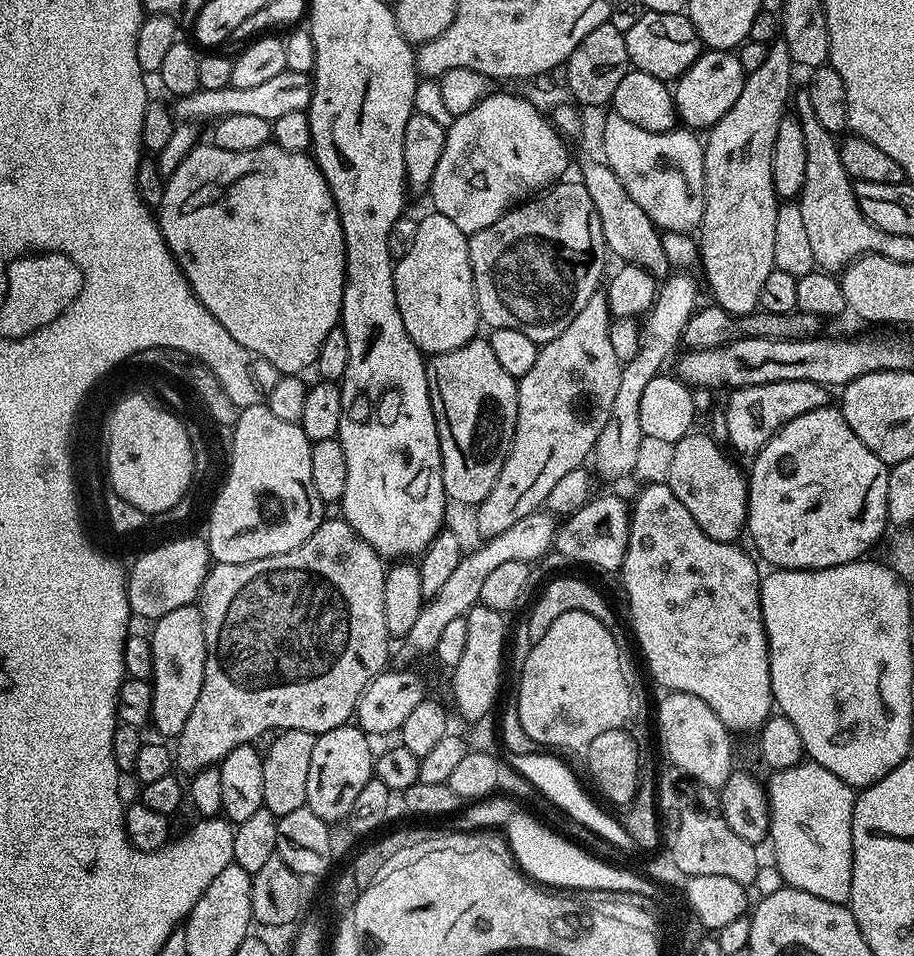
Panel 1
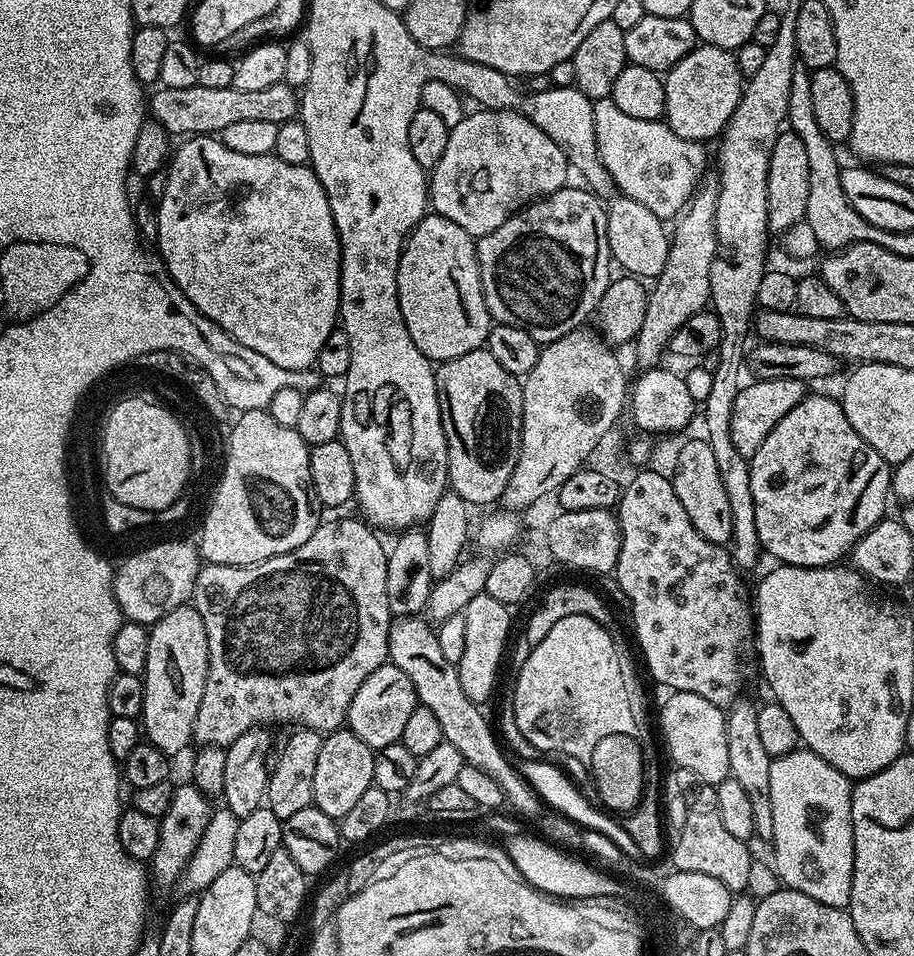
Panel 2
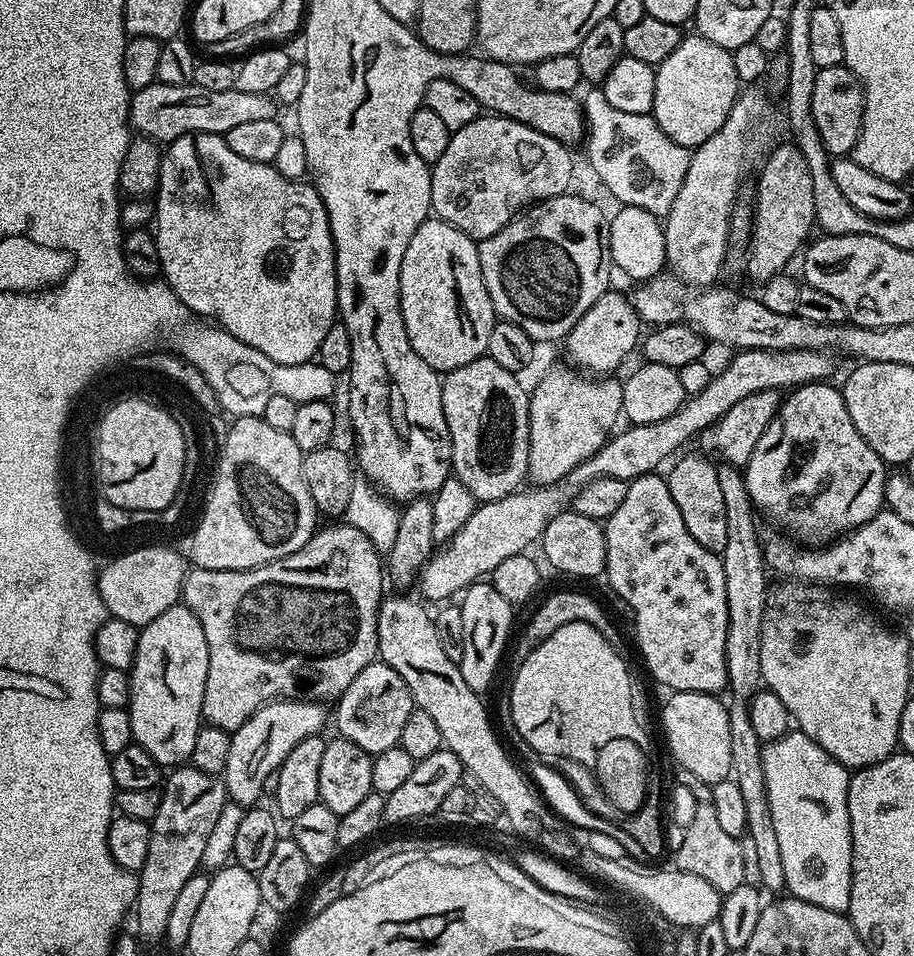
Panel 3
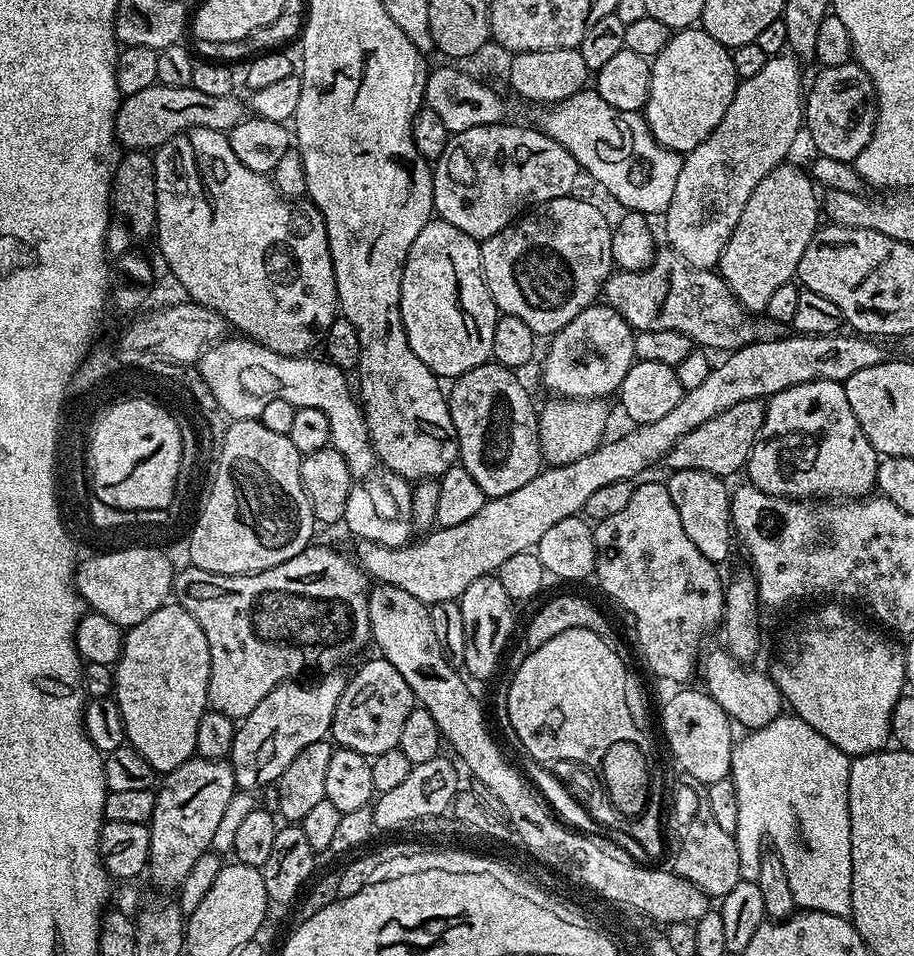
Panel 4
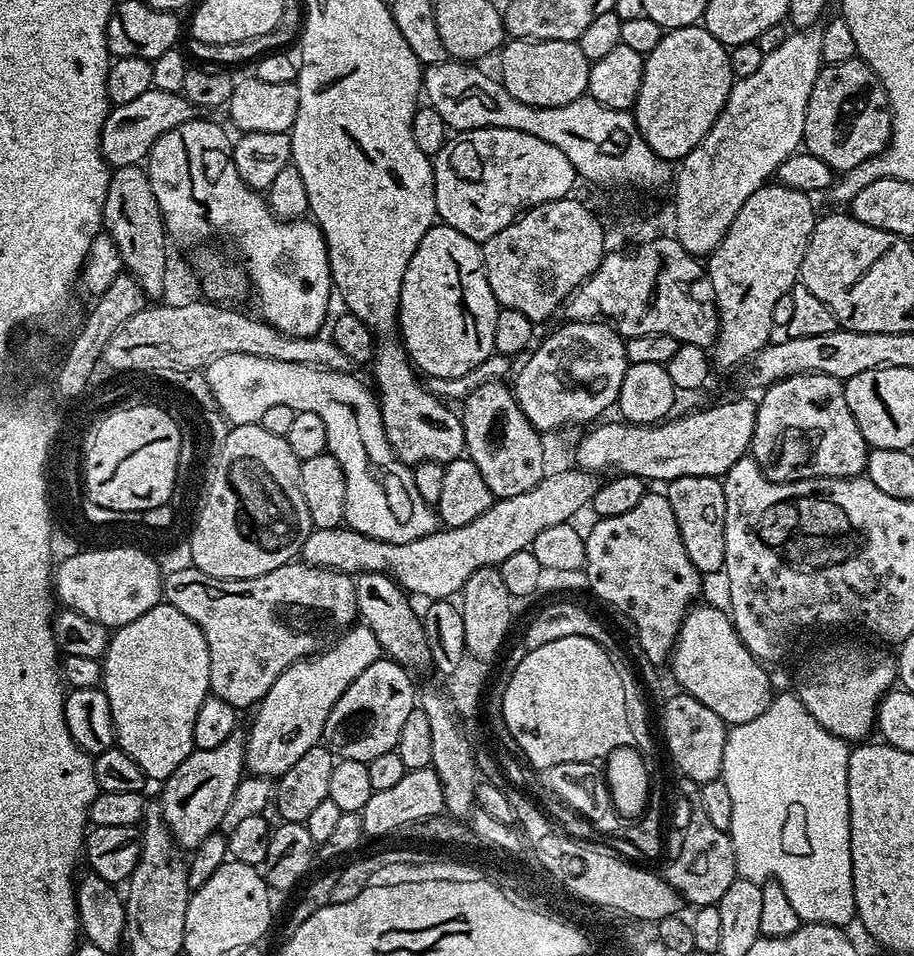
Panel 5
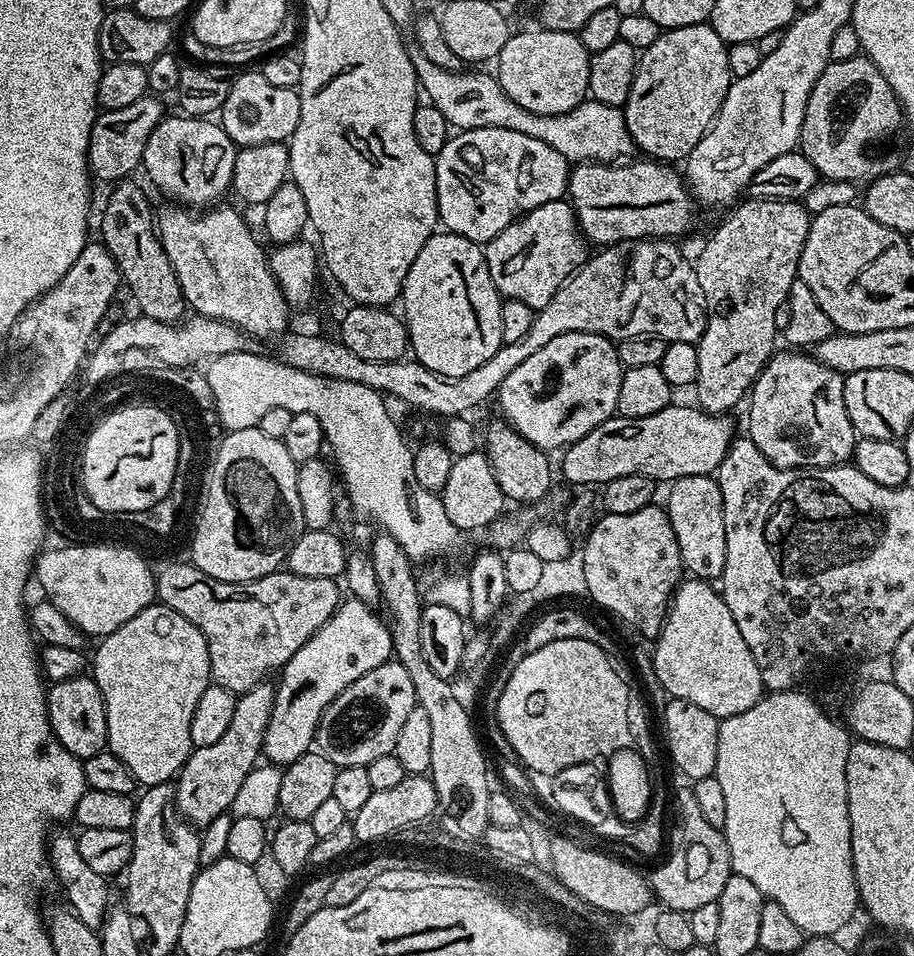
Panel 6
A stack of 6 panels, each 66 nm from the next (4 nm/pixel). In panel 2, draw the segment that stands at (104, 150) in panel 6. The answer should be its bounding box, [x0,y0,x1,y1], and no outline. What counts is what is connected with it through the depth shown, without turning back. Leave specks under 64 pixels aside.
[150,82,300,138]

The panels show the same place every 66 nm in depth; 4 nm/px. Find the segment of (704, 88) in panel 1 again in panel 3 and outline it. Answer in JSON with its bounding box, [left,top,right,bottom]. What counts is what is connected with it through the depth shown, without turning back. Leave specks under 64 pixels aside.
[650,34,742,150]

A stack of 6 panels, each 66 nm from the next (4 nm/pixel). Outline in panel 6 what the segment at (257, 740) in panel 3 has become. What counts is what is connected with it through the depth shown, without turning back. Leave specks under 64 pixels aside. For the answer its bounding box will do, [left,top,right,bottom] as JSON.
[263,598,393,766]

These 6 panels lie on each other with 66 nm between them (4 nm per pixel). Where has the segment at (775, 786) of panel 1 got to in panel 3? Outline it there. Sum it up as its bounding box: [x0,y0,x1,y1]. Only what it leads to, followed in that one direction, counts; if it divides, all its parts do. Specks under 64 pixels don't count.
[764,730,852,913]

